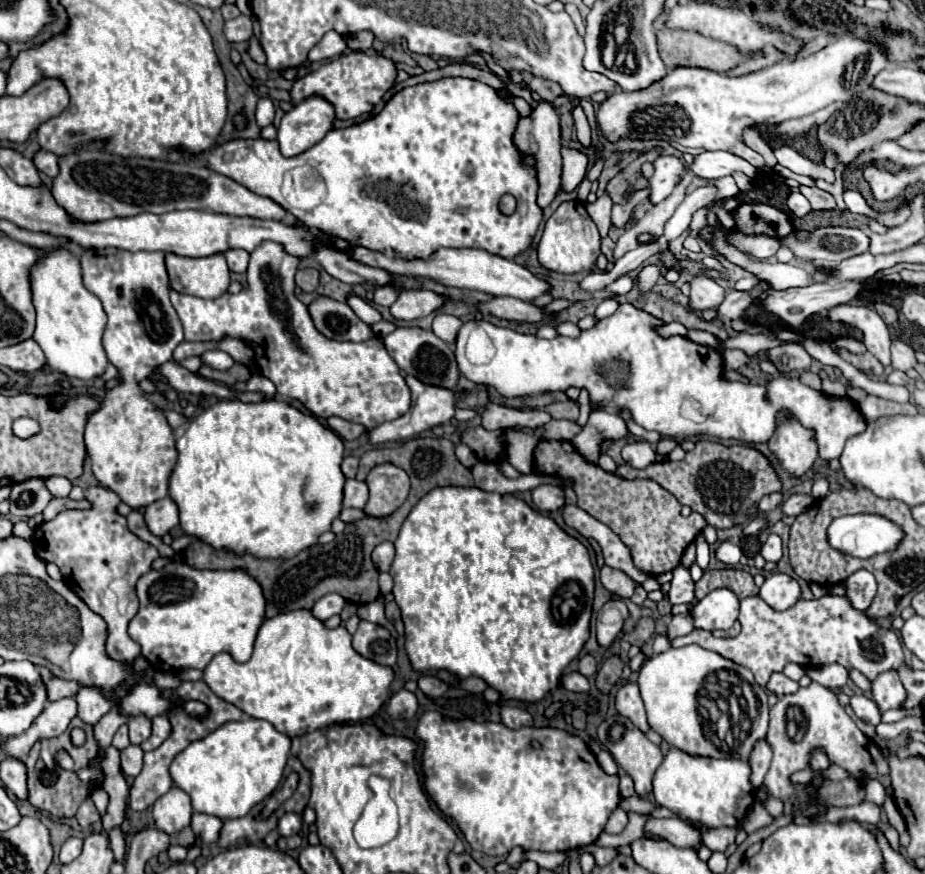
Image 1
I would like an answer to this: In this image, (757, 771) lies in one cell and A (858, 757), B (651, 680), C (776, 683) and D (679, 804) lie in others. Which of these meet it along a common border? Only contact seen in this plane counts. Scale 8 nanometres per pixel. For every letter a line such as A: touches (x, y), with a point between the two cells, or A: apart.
A: touches (770, 761)
B: touches (754, 747)
C: apart
D: touches (749, 777)

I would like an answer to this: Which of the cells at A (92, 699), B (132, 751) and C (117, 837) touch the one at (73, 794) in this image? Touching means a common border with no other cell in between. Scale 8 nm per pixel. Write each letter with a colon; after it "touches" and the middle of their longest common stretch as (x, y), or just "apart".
A: touches (84, 722)
B: apart
C: apart

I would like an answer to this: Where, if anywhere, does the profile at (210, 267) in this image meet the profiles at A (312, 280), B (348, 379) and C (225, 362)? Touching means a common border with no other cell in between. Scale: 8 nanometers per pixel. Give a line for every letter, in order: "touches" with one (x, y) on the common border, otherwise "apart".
A: apart
B: touches (197, 296)
C: apart

